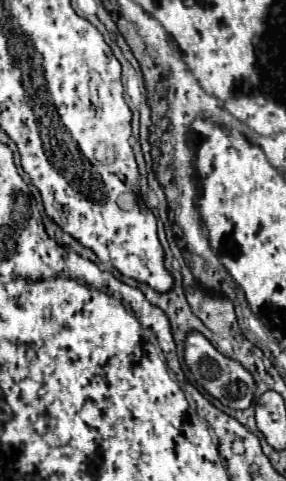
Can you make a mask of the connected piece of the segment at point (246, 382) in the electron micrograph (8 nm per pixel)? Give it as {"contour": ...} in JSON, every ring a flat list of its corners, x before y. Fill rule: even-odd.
{"contour":[[190,331,184,341,184,361,194,375,196,383,200,383,214,399,232,409,246,409,254,399,254,379,252,375,234,359,222,355,202,333]]}

